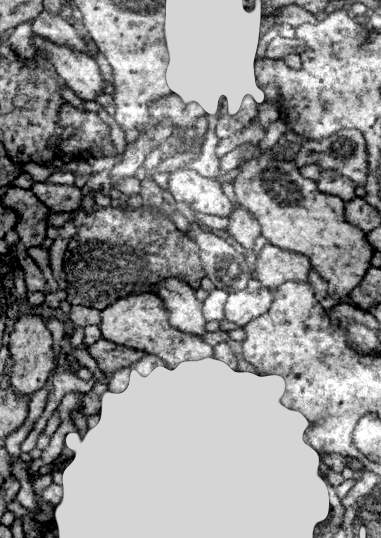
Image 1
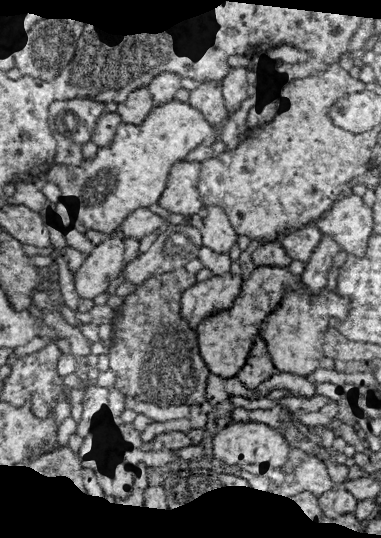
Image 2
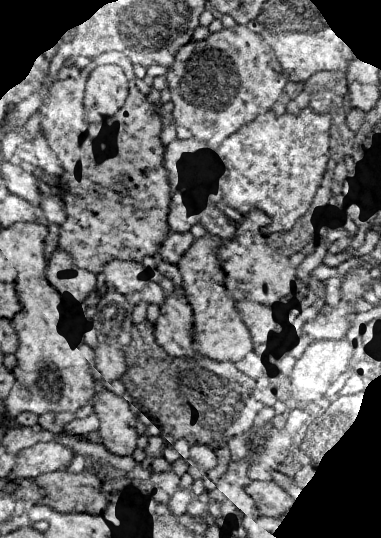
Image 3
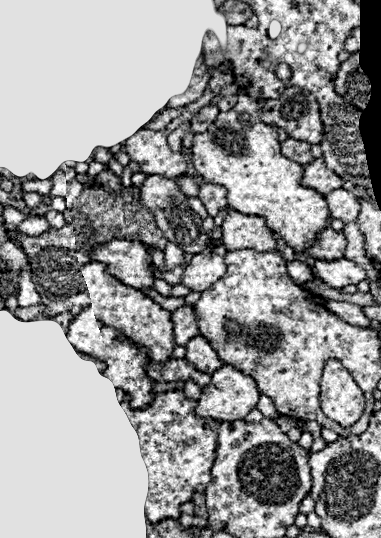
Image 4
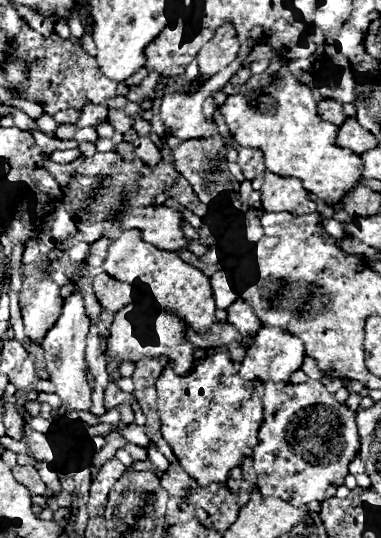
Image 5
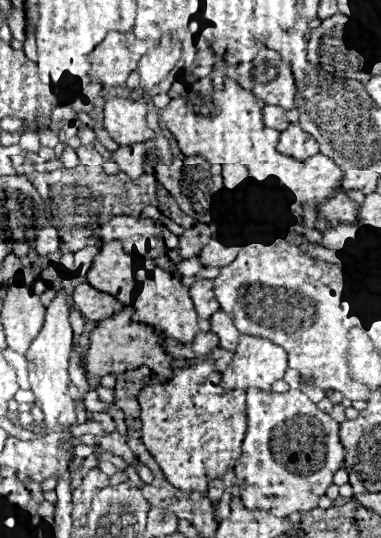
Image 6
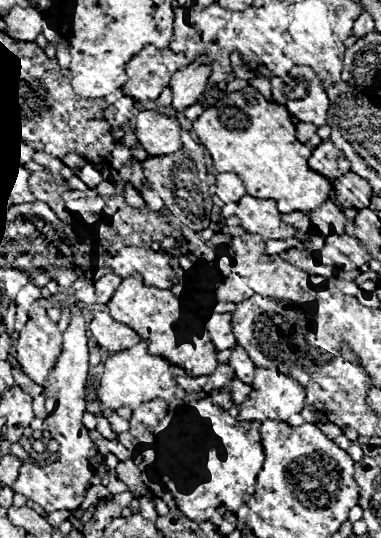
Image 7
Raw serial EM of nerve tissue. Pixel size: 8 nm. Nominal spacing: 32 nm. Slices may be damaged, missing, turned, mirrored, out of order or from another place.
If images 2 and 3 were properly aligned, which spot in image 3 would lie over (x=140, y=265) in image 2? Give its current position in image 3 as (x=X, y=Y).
(x=108, y=359)

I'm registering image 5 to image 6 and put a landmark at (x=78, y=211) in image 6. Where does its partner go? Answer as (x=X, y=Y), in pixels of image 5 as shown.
(x=96, y=201)

